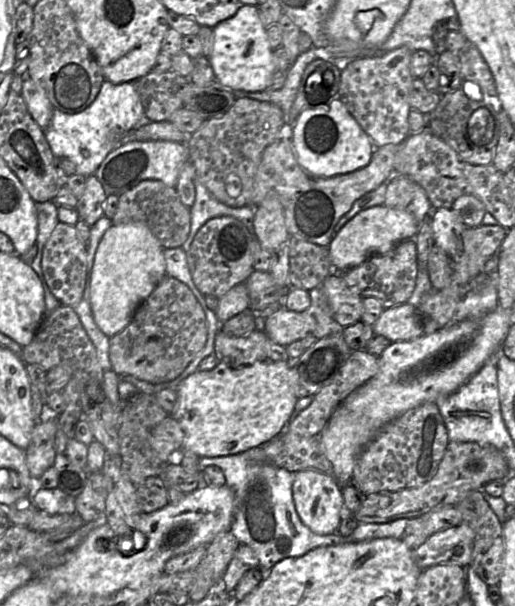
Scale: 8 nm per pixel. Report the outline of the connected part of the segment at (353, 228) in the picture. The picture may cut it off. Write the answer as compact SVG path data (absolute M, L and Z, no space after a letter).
M385 205L363 210L349 220L327 247L333 270L342 272L365 262L372 255L385 254L400 242L415 238L419 224L406 209L392 209Z

